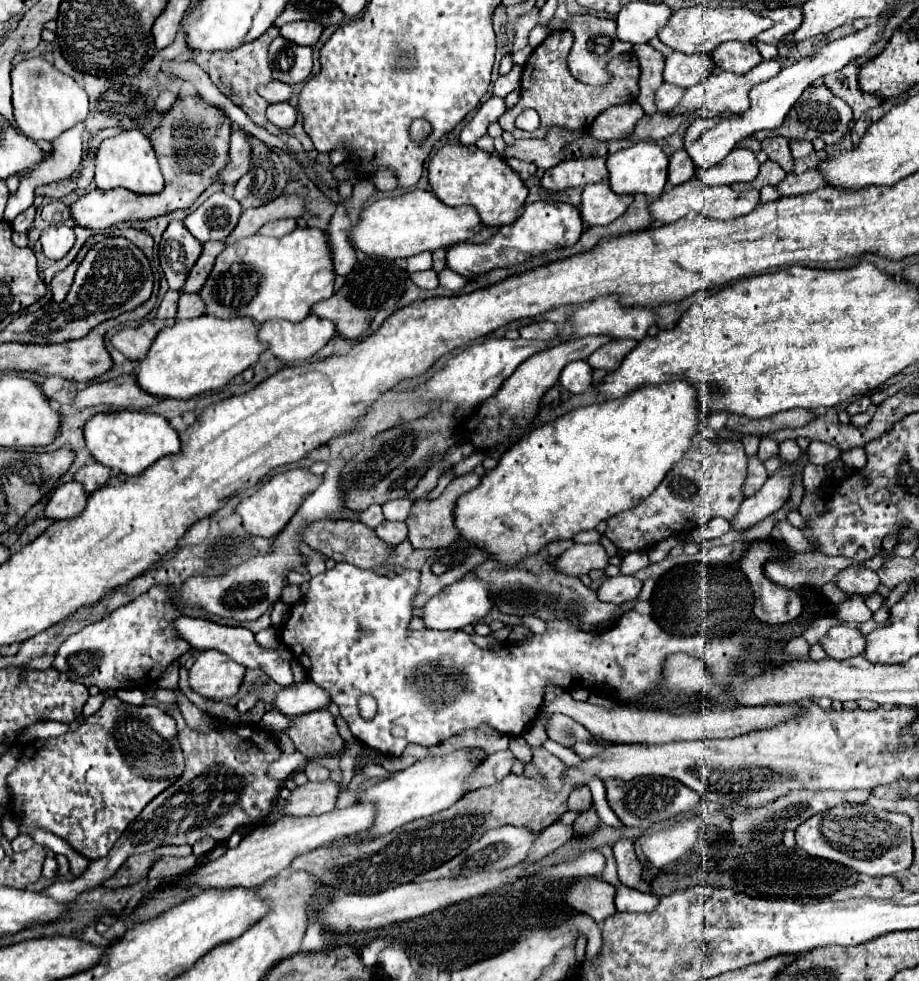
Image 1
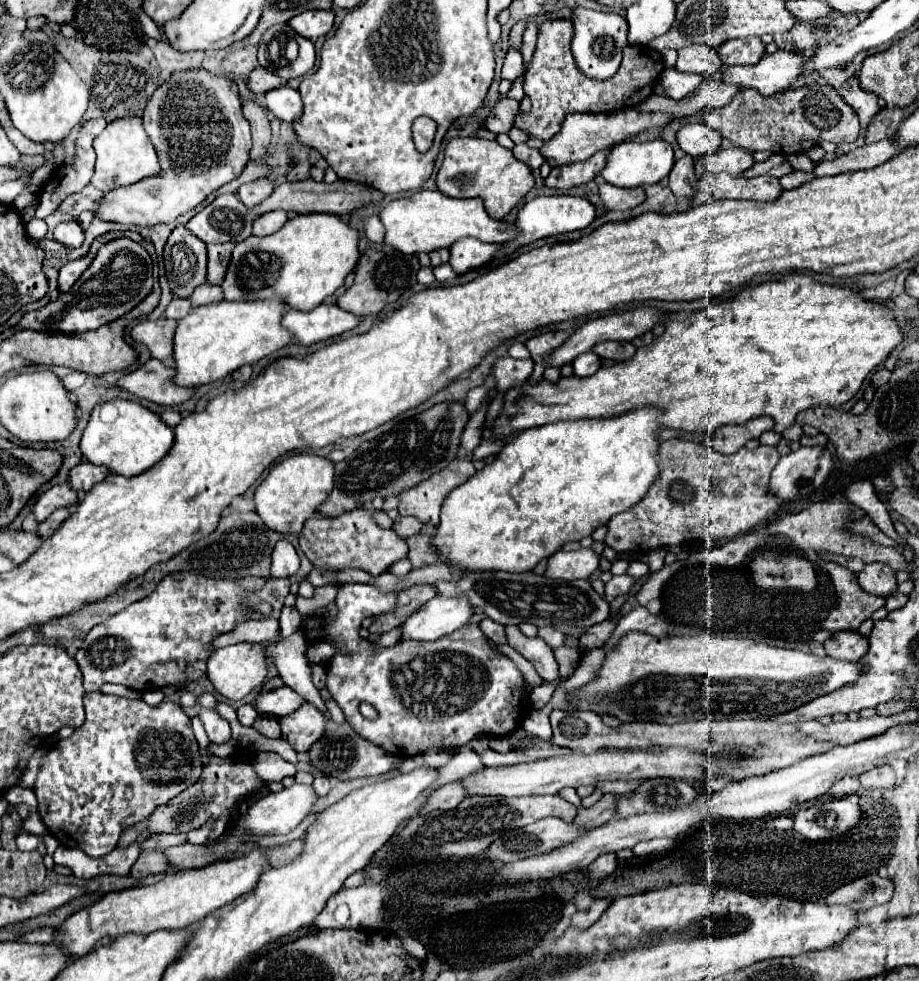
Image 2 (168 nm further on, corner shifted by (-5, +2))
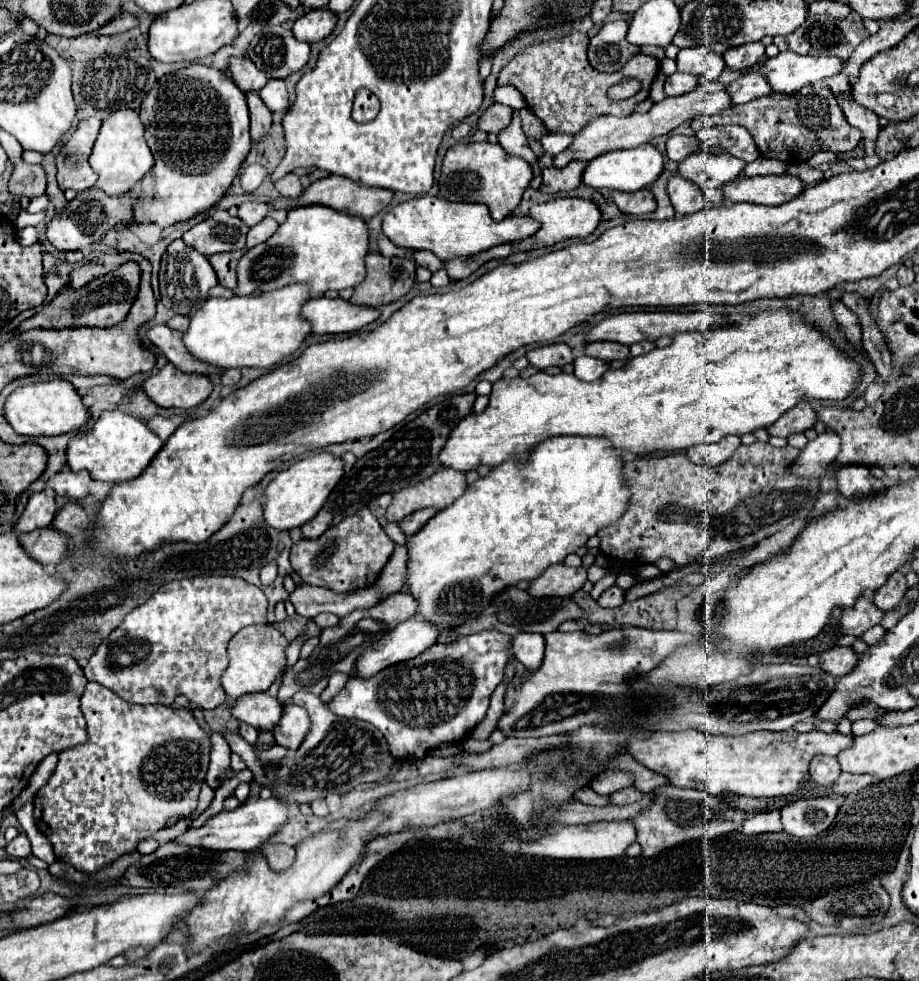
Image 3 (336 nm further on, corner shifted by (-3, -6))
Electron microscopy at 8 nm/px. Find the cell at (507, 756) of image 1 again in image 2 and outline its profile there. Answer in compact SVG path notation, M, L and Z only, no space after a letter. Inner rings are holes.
M457 781L455 783L449 783L445 787L437 789L429 797L429 801L423 805L423 809L419 811L419 815L427 815L427 813L437 811L437 809L441 809L441 811L455 809L455 805L463 801L463 797L467 797L467 793L465 793L465 789L461 789L461 783L457 783Z

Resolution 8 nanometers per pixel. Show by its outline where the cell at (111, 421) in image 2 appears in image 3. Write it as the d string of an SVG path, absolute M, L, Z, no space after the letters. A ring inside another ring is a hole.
M103 411L93 425L93 431L83 437L73 437L67 447L67 465L73 471L87 469L95 481L127 483L143 473L153 457L163 447L163 441L137 417L123 411Z

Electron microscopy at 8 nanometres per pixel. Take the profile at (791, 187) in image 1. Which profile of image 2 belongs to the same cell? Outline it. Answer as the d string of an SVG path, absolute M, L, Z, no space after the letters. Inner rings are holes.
M883 139L873 145L857 147L857 149L849 151L847 155L841 155L833 161L821 161L821 163L817 163L813 173L817 177L825 177L825 175L837 175L837 173L847 173L847 171L871 169L871 167L877 167L877 165L889 161L891 157L895 157L899 153L899 149L901 147L893 139Z

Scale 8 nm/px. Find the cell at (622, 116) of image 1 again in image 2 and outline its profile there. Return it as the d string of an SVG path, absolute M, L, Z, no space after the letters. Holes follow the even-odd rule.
M609 149L599 151L595 155L591 155L591 159L579 161L579 163L569 163L569 165L559 165L553 167L549 177L545 179L547 187L555 187L555 189L569 189L569 187L577 187L583 183L589 183L605 165Z

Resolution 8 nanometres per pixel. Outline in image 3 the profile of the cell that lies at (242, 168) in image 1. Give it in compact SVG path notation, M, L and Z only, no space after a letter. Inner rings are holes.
M247 93L247 105L251 115L251 139L257 143L271 131L271 111L261 101L259 93Z

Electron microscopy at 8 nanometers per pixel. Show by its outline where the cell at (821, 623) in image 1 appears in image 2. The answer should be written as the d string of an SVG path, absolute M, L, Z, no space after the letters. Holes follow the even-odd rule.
M819 561L819 565L831 575L837 603L835 609L827 615L823 621L823 629L827 631L857 631L857 627L869 619L877 609L885 607L883 597L869 595L857 585L857 577L853 571L849 571L843 565L831 563L831 561Z

